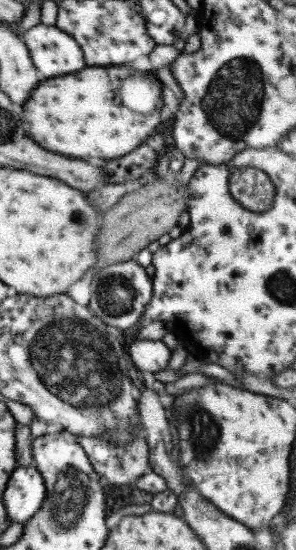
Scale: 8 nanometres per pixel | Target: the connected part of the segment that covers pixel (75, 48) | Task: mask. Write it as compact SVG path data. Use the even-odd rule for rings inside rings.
M38 23L21 34L34 68L44 76L60 76L86 66L80 46L54 25Z

